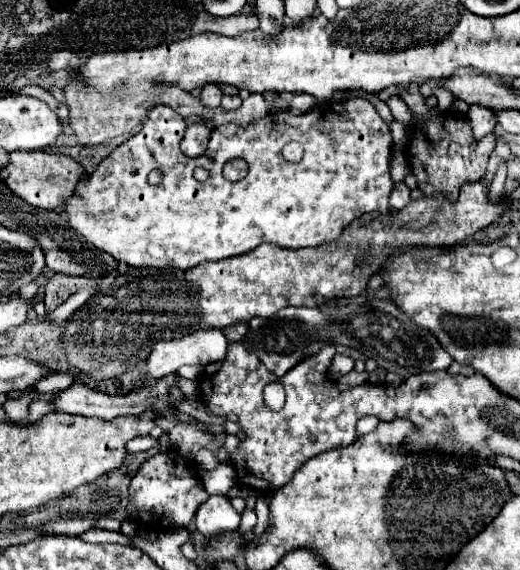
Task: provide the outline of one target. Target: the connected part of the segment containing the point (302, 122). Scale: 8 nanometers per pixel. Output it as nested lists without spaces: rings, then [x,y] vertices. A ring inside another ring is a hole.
[[[342,99],[342,101],[326,101],[326,103],[318,103],[312,111],[308,113],[302,113],[302,115],[294,115],[292,111],[270,111],[264,119],[260,119],[258,123],[248,123],[246,127],[238,127],[236,123],[226,123],[222,127],[216,127],[212,131],[212,137],[210,137],[210,147],[204,155],[200,155],[198,159],[188,159],[186,155],[182,155],[180,151],[180,139],[182,139],[182,133],[184,133],[184,119],[182,115],[178,115],[172,107],[166,107],[166,105],[156,105],[148,119],[146,119],[146,125],[142,127],[142,131],[134,137],[130,137],[126,143],[118,145],[108,157],[104,157],[100,161],[100,165],[96,167],[96,173],[90,175],[90,177],[84,177],[78,181],[78,187],[74,189],[74,195],[70,197],[70,201],[64,203],[64,211],[68,213],[68,219],[70,219],[70,227],[76,229],[80,235],[84,235],[96,249],[100,251],[106,251],[110,253],[116,261],[122,261],[122,263],[128,263],[132,267],[156,267],[156,269],[164,269],[164,267],[172,267],[172,269],[180,269],[180,271],[186,271],[186,269],[192,269],[204,261],[220,261],[220,259],[228,259],[228,257],[234,257],[234,255],[240,255],[240,253],[248,253],[252,249],[256,249],[260,243],[274,243],[274,245],[280,245],[280,247],[286,247],[286,249],[300,249],[300,247],[316,247],[316,245],[322,245],[322,243],[330,243],[330,241],[336,241],[342,231],[356,219],[360,219],[362,215],[366,213],[382,213],[382,215],[388,215],[390,213],[390,191],[394,189],[394,181],[390,177],[390,167],[392,167],[392,147],[394,147],[394,139],[392,139],[392,133],[388,129],[388,125],[380,119],[380,115],[376,113],[374,105],[368,101],[368,99]],[[288,141],[300,141],[304,145],[304,159],[300,163],[288,163],[284,157],[282,157],[282,147],[288,143]],[[230,159],[244,159],[248,163],[248,175],[238,181],[238,183],[232,183],[228,179],[224,179],[222,175],[222,167],[224,167],[224,161],[230,161]],[[196,167],[204,167],[210,171],[210,179],[206,179],[204,183],[196,181],[192,177],[194,169]],[[154,169],[160,169],[162,171],[162,181],[158,185],[150,185],[148,183],[148,173],[154,171]]]

